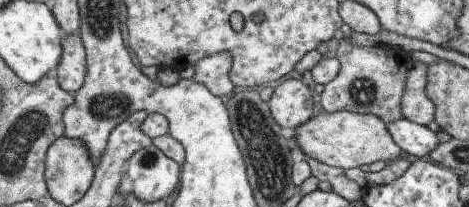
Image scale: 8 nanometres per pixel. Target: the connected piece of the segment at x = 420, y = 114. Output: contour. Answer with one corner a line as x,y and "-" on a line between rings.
416,62
407,71
399,110
401,116
411,122
425,126
433,120
432,102
425,96
427,64

